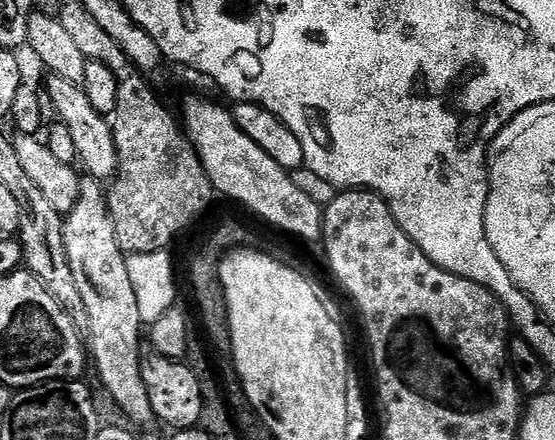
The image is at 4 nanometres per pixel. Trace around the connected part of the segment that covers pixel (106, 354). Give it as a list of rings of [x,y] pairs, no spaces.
[[[89,176],[81,177],[78,202],[63,219],[63,246],[74,282],[78,282],[78,294],[82,294],[82,306],[88,315],[86,344],[90,349],[91,363],[92,360],[96,363],[101,386],[134,423],[153,423],[156,415],[150,406],[140,369],[142,323],[138,298],[130,282],[126,254],[117,244],[107,193],[101,181]]]

